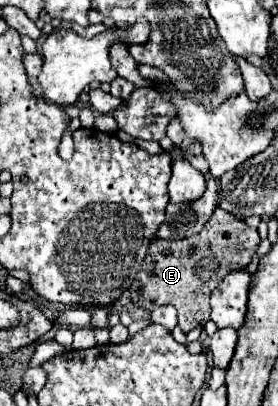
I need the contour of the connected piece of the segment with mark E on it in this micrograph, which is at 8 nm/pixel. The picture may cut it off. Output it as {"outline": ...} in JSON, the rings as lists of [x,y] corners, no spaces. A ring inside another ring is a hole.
{"outline":[[[216,207],[198,235],[186,239],[154,239],[146,263],[130,287],[132,303],[146,311],[154,311],[160,305],[174,305],[178,311],[178,325],[184,333],[202,327],[210,319],[210,291],[226,273],[246,267],[256,253],[258,243],[260,237],[256,229],[248,227],[222,207]]]}

